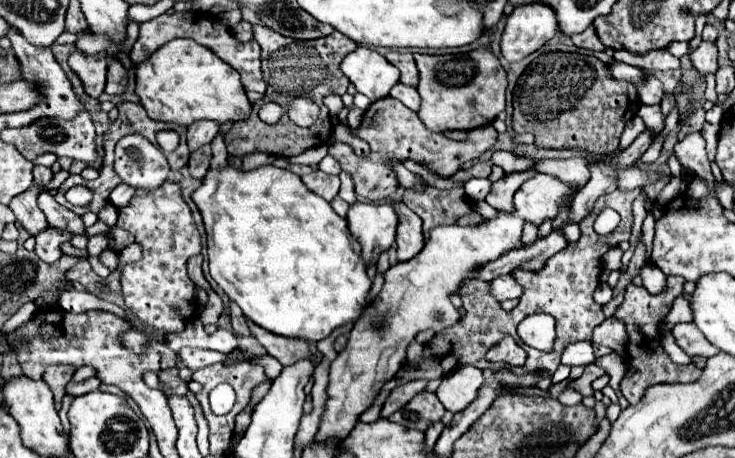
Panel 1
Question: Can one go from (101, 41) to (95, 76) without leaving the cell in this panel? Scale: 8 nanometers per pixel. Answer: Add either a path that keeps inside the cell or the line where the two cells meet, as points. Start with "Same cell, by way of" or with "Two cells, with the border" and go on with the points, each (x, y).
Two cells, with the border (76, 49), (80, 53), (83, 53), (83, 56), (88, 57), (99, 55), (101, 52), (106, 52)

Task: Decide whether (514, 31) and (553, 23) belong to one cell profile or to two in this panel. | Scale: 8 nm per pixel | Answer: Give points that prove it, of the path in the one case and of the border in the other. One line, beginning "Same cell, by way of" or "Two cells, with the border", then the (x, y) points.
Same cell, by way of (514, 25)

